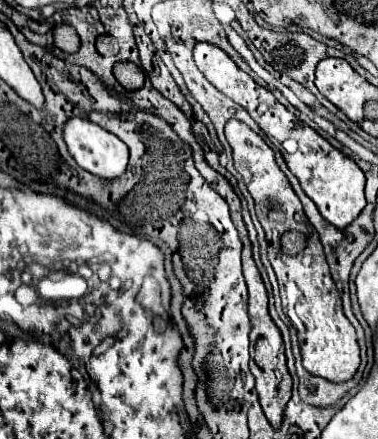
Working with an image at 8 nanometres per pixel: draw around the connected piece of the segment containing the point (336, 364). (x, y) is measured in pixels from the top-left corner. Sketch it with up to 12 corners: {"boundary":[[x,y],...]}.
{"boundary":[[318,233],[296,257],[268,241],[278,279],[300,289],[304,369],[332,383],[360,365]]}

